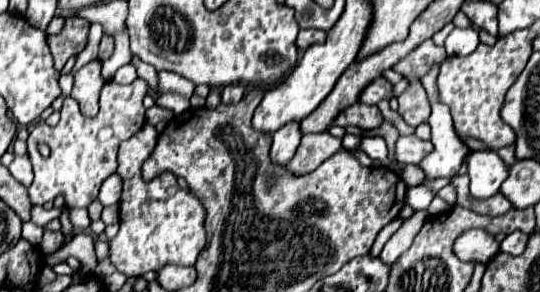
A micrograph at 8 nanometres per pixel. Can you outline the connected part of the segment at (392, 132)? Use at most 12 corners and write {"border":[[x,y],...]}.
{"border":[[390,122],[366,131],[366,136],[383,137],[389,159],[395,161],[395,143],[400,135]]}

